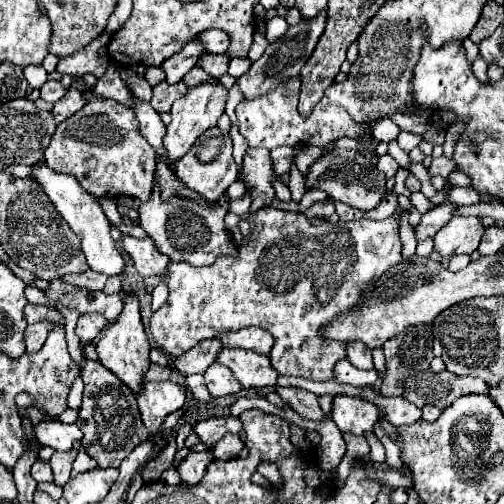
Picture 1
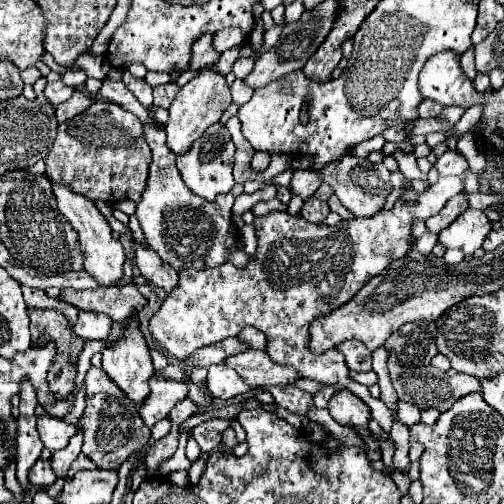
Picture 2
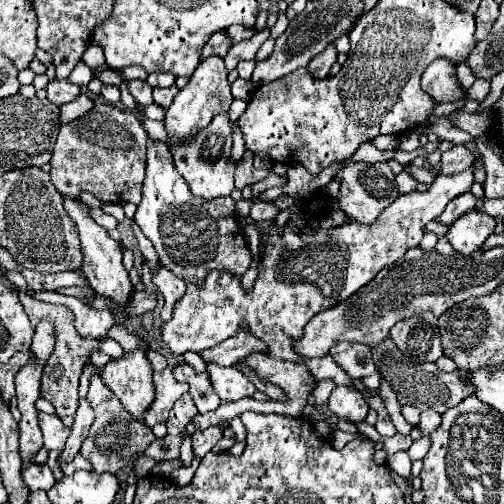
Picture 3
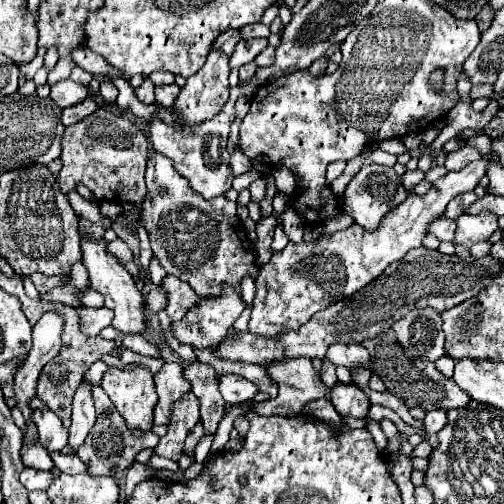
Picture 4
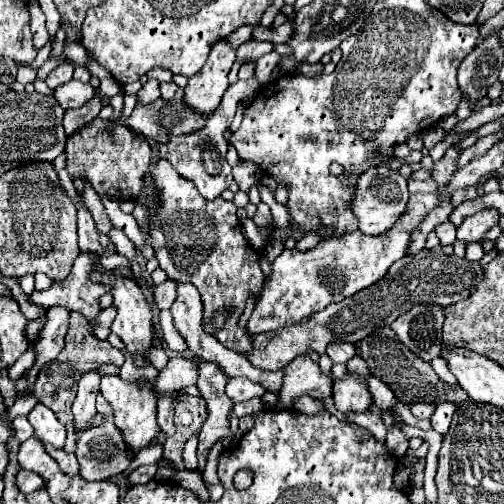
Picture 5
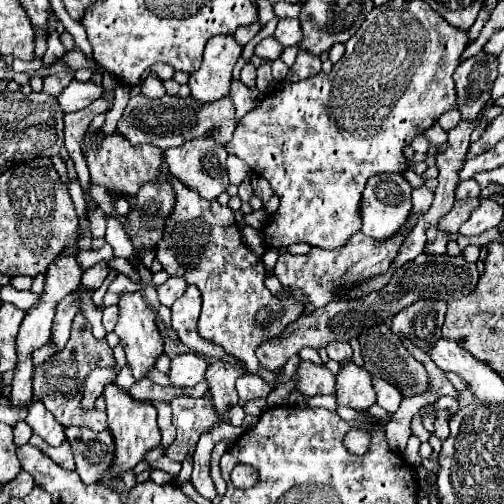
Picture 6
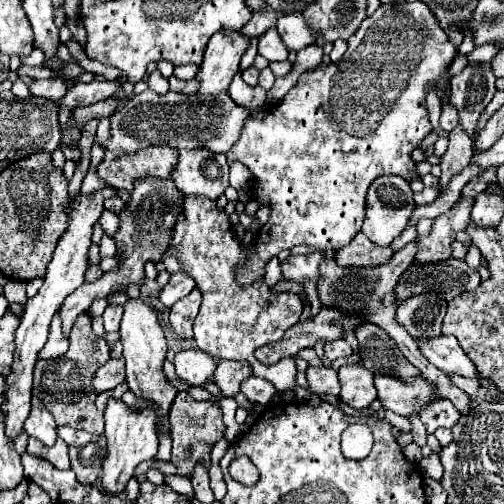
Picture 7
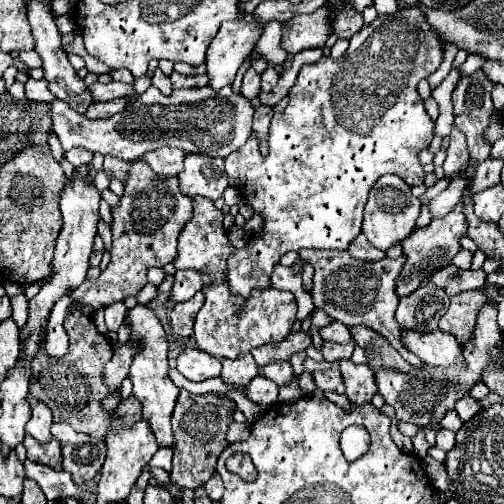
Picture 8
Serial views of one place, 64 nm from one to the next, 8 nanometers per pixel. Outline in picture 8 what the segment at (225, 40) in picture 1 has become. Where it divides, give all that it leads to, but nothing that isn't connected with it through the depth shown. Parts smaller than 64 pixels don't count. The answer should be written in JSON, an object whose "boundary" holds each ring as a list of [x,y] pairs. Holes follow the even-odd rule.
{"boundary":[[[328,4],[318,8],[314,14],[298,14],[290,22],[284,22],[282,28],[282,48],[288,54],[302,52],[306,48],[322,48],[332,32],[328,32],[328,20],[332,20],[332,12],[328,12]]]}

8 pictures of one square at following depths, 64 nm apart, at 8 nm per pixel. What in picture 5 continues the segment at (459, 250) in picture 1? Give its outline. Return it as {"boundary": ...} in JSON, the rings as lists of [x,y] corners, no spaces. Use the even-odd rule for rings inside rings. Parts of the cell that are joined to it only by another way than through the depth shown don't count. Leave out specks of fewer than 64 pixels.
{"boundary":[[[484,208],[476,212],[474,216],[466,218],[458,228],[458,240],[478,242],[492,226],[498,224],[498,218],[500,218],[500,212],[496,212],[496,208]]]}

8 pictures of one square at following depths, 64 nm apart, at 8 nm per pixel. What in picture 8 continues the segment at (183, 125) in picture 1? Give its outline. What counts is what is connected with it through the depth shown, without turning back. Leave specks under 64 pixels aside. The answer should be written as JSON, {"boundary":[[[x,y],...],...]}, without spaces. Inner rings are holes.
{"boundary":[[[244,14],[240,20],[228,20],[220,26],[216,38],[206,52],[210,86],[214,90],[232,84],[238,68],[254,50],[260,32],[262,26],[254,18],[254,14]]]}

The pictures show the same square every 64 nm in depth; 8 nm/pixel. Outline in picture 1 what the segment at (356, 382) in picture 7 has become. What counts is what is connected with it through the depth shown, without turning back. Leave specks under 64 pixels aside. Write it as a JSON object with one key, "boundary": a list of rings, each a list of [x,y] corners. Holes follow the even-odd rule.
{"boundary":[[[334,396],[330,418],[342,432],[364,434],[378,422],[378,408],[358,396]]]}

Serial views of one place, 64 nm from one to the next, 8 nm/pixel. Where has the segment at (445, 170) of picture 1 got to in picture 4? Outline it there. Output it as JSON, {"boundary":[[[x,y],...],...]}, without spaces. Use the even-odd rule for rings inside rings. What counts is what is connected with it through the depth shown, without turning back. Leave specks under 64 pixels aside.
{"boundary":[[[464,146],[464,148],[456,150],[456,152],[450,152],[448,158],[446,158],[446,162],[444,162],[444,166],[446,166],[448,170],[462,170],[462,168],[468,166],[470,162],[480,160],[480,156],[482,156],[480,150],[470,148],[470,146]]]}

